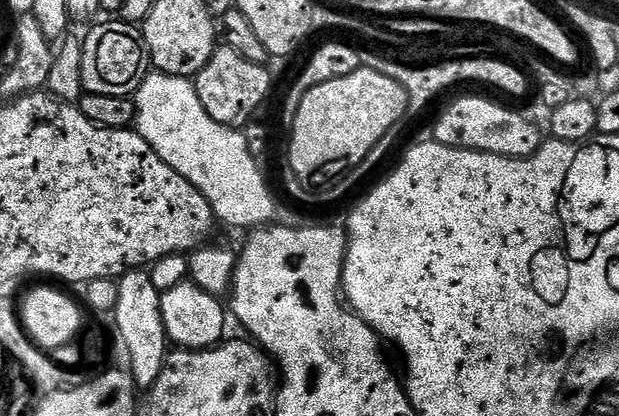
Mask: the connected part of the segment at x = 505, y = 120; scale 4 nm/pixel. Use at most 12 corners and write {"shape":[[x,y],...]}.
{"shape":[[484,96],[437,118],[434,139],[515,160],[542,143],[538,125]]}

